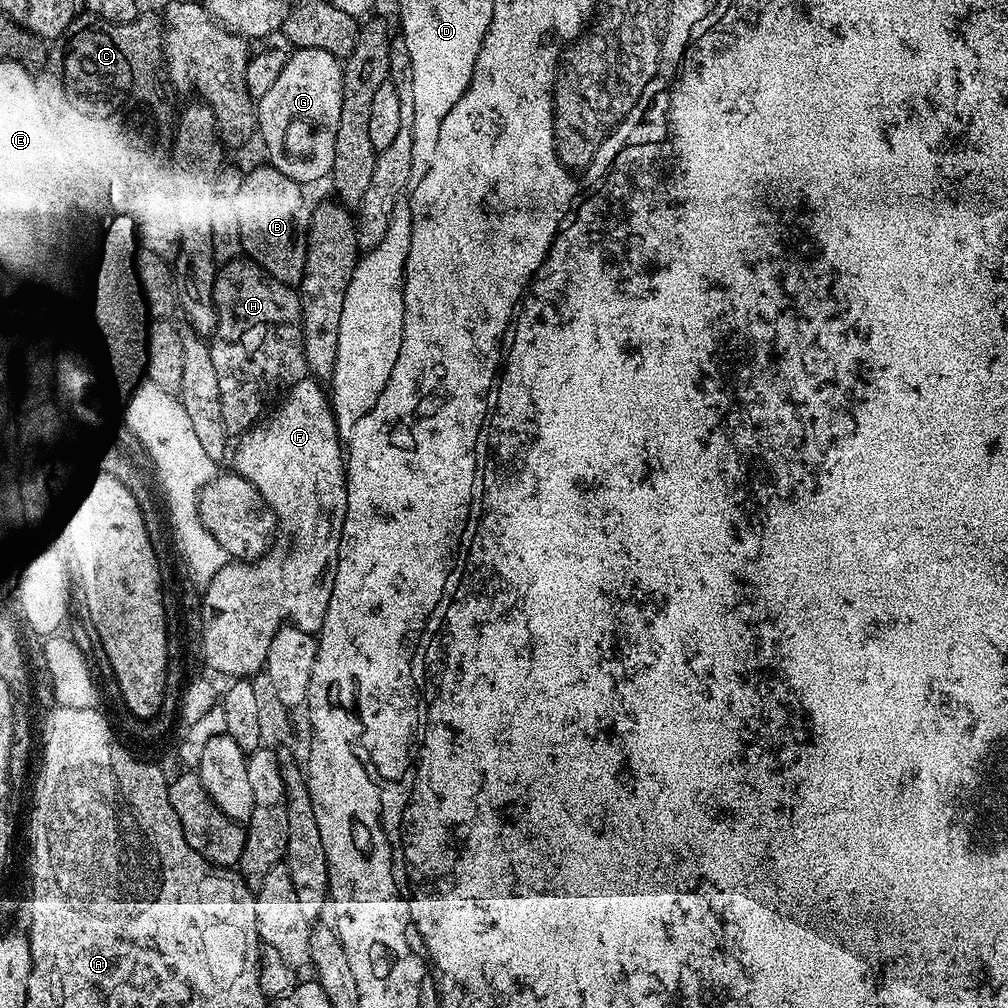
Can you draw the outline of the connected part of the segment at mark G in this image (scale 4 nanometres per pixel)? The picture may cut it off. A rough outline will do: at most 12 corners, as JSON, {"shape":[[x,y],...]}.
{"shape":[[296,48],[256,106],[271,167],[329,175],[344,70]]}

